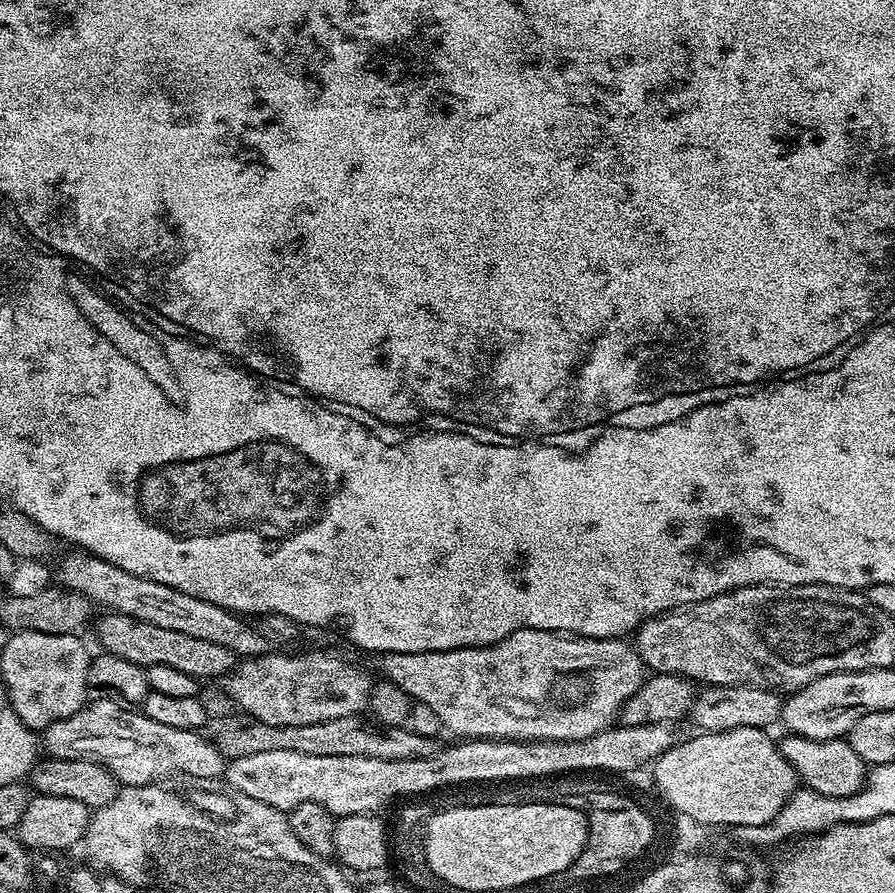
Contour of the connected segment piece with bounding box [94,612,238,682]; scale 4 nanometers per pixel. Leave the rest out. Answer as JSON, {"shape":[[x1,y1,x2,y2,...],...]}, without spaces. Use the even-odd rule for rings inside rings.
{"shape":[[108,612,104,617,97,619,94,624,96,636,100,639,100,644,105,653,118,658,126,658,126,662,134,662,141,668,149,668,155,664,162,666,175,666,178,670,190,674,196,680,201,682,212,682,217,678,223,678,236,667,238,657,228,650,226,646,217,646,215,642,205,642,202,638,190,638,190,634,181,634,179,630,165,630,162,626,150,626,150,622,142,622,133,616,118,614,117,612]]}

